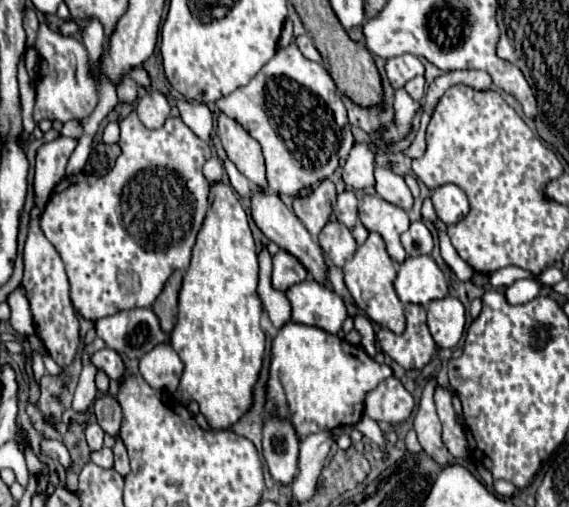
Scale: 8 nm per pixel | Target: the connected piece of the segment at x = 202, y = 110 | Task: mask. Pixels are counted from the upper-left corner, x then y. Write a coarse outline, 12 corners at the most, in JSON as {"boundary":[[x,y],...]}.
{"boundary":[[176,101],[182,121],[210,143],[212,115],[204,103]]}

